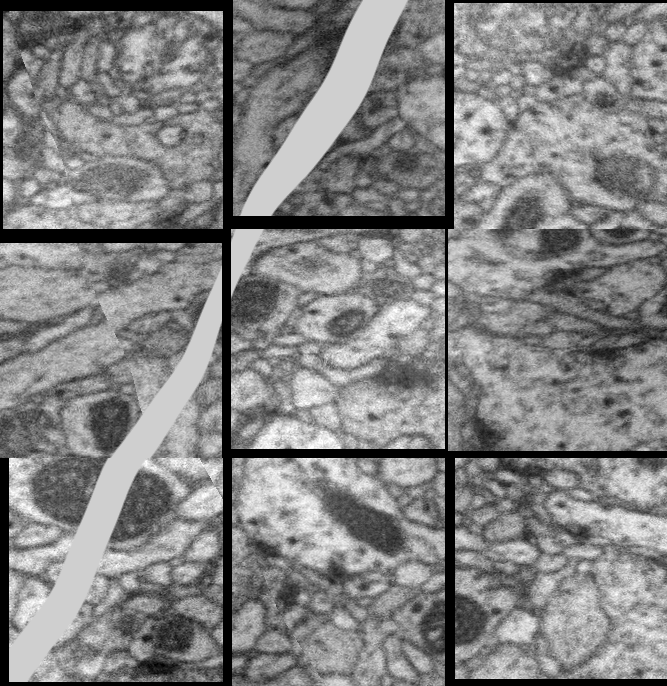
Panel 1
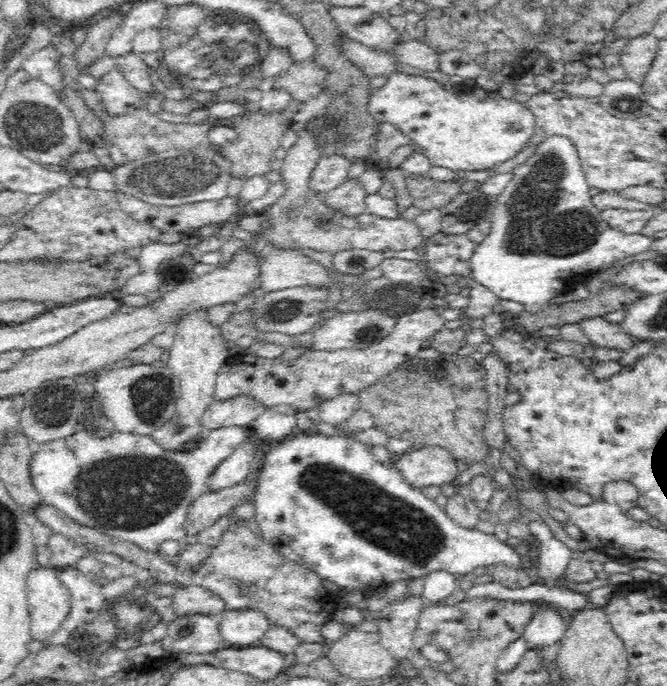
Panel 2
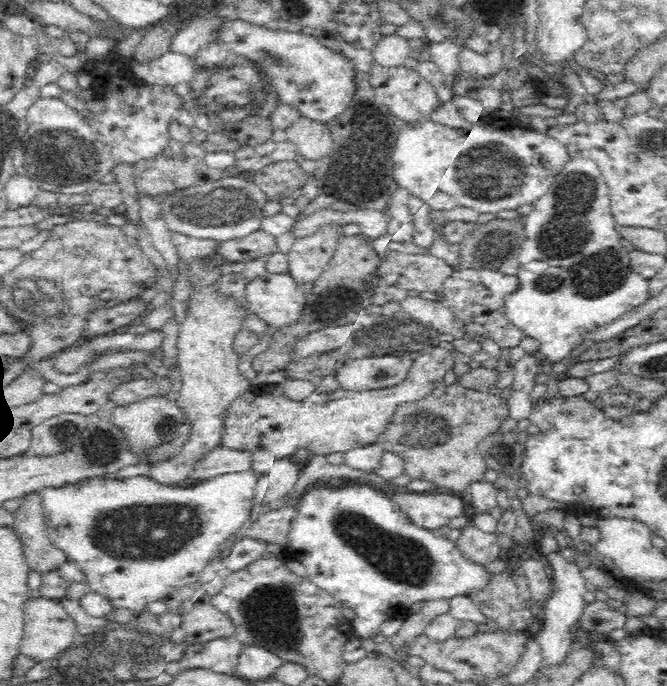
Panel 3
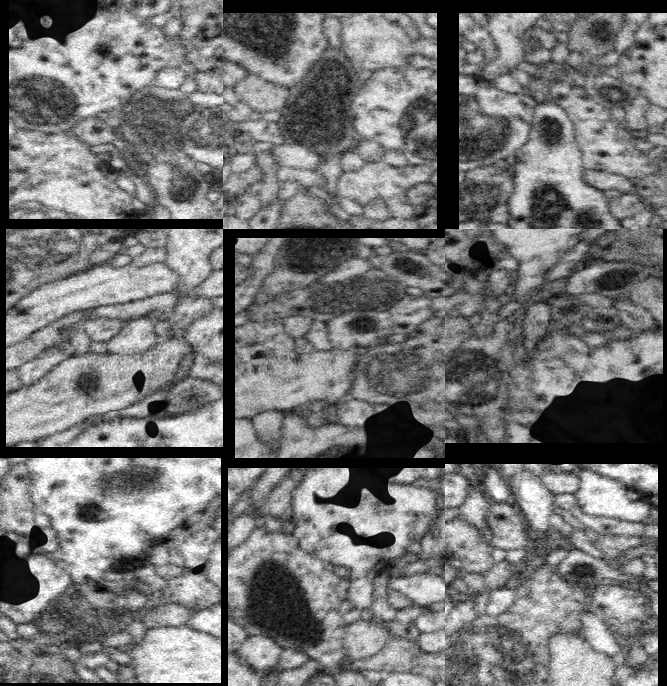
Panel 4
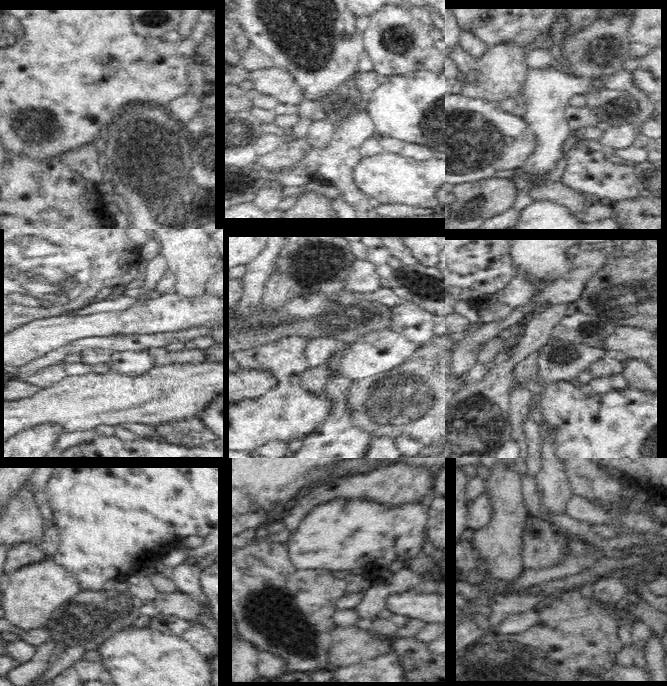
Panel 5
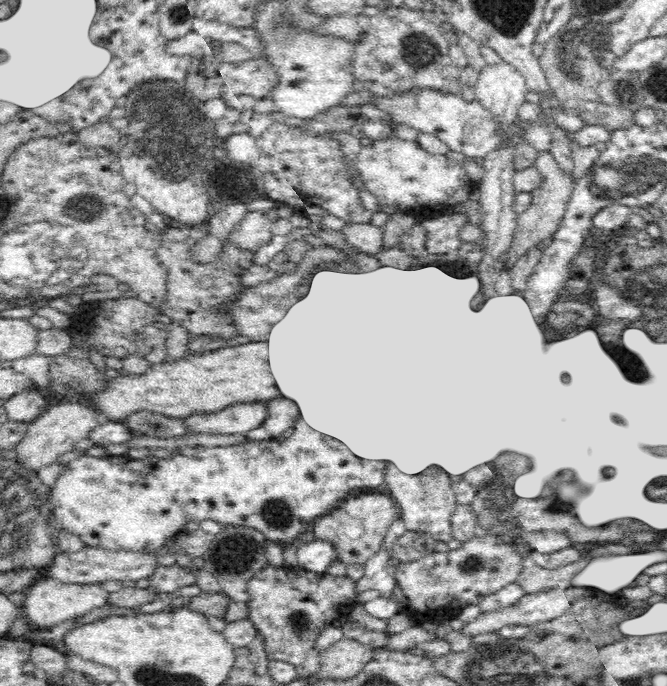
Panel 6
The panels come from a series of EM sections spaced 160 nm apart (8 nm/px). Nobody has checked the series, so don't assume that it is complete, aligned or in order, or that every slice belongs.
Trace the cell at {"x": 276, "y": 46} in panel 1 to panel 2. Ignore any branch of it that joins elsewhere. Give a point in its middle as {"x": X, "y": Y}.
{"x": 304, "y": 80}

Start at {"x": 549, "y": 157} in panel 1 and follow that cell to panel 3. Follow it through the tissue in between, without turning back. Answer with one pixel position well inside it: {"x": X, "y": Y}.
{"x": 642, "y": 189}

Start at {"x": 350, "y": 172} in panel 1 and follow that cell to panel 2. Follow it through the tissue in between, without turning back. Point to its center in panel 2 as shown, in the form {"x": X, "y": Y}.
{"x": 349, "y": 199}

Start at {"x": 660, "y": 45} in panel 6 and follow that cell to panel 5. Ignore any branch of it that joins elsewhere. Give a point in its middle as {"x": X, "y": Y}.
{"x": 548, "y": 92}

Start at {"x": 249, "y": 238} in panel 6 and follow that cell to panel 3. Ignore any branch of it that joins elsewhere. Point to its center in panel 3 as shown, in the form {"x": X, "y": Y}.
{"x": 275, "y": 298}

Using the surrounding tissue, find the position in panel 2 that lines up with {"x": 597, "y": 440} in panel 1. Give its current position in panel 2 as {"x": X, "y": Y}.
{"x": 629, "y": 462}

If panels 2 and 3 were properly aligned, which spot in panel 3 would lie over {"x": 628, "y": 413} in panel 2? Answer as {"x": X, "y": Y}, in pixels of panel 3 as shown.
{"x": 641, "y": 445}

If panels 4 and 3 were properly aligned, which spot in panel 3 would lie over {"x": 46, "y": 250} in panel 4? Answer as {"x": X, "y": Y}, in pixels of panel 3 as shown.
{"x": 49, "y": 315}

